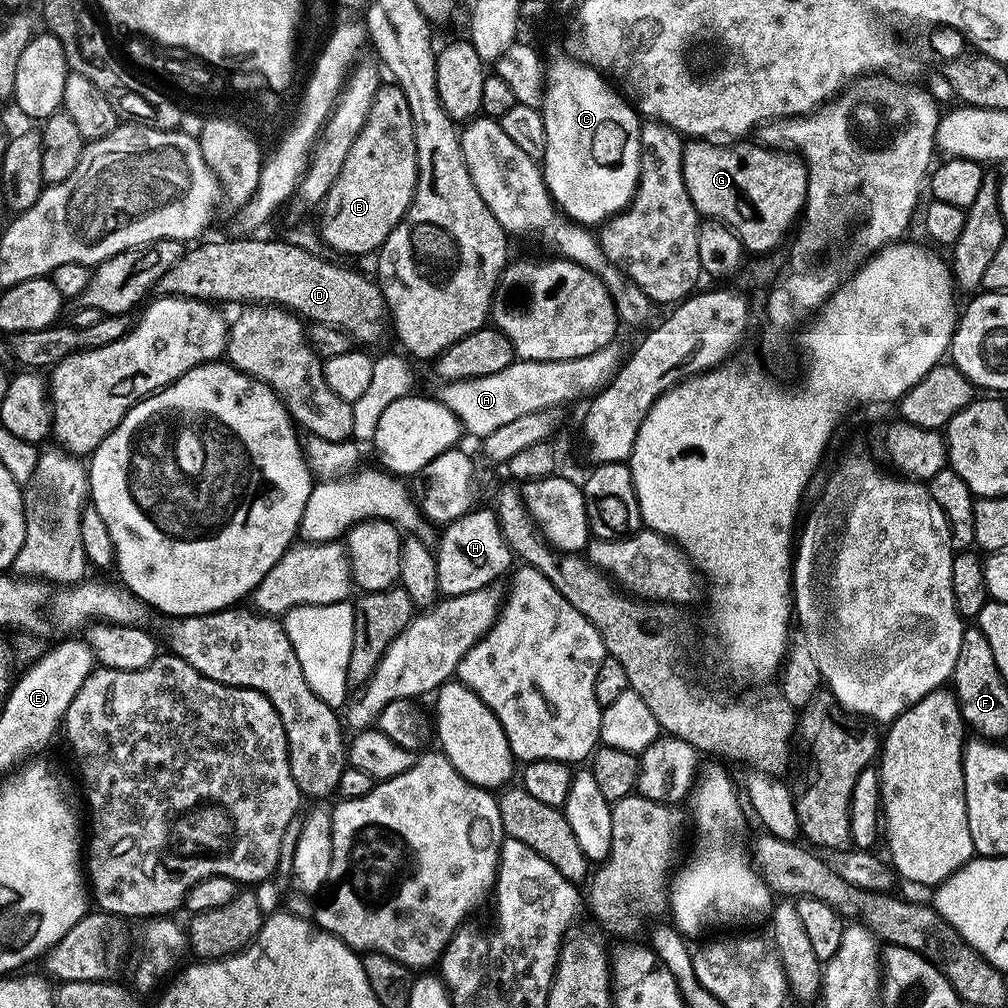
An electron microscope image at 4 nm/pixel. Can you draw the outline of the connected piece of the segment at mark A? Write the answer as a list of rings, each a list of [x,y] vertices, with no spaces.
[[[609,346],[573,360],[516,358],[510,366],[506,366],[506,370],[498,370],[498,374],[486,374],[486,378],[447,381],[443,385],[444,389],[438,392],[438,399],[453,411],[468,436],[483,438],[523,415],[543,408],[564,406],[567,400],[576,400],[579,396],[588,398],[600,392],[618,371],[614,349]]]

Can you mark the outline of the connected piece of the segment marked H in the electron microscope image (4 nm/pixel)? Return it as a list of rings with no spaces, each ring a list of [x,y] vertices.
[[[491,507],[478,508],[447,525],[443,529],[444,541],[441,542],[440,549],[437,547],[434,552],[441,581],[445,585],[453,584],[453,589],[456,590],[473,590],[495,585],[499,576],[509,575],[514,564],[512,548],[502,534],[502,526],[495,511]]]

